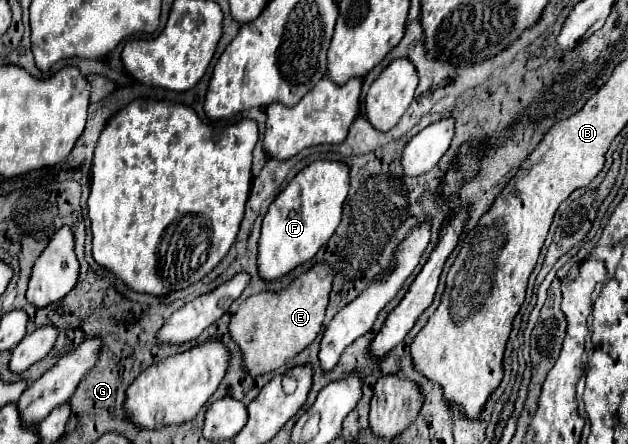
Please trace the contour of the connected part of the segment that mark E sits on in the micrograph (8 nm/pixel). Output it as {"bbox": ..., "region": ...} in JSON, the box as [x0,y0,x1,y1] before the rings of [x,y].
{"bbox":[228,263,332,377],"region":[[[316,263],[312,269],[294,279],[288,289],[280,293],[258,293],[240,303],[228,331],[242,351],[242,365],[248,375],[258,377],[262,373],[280,369],[316,339],[324,323],[330,287],[332,271],[328,263]]]}

